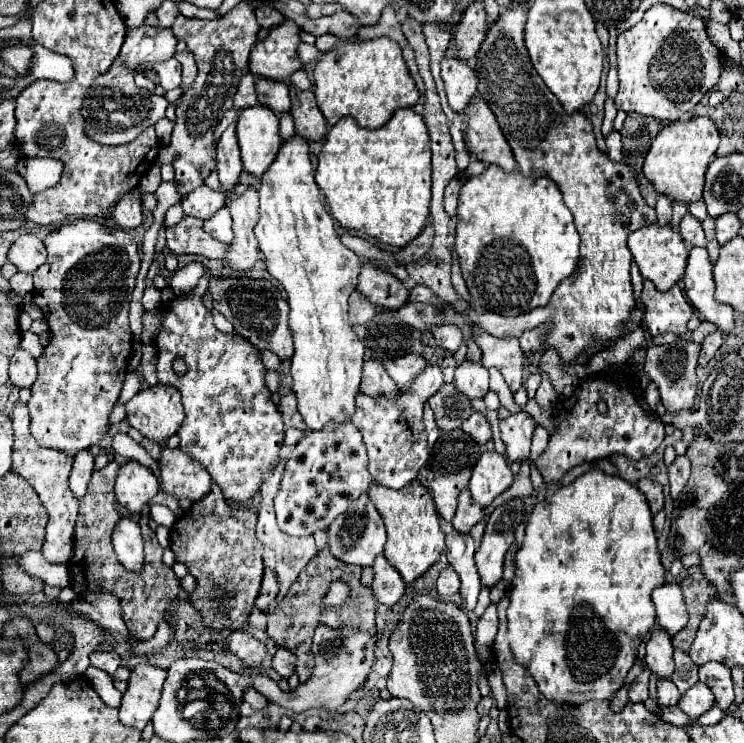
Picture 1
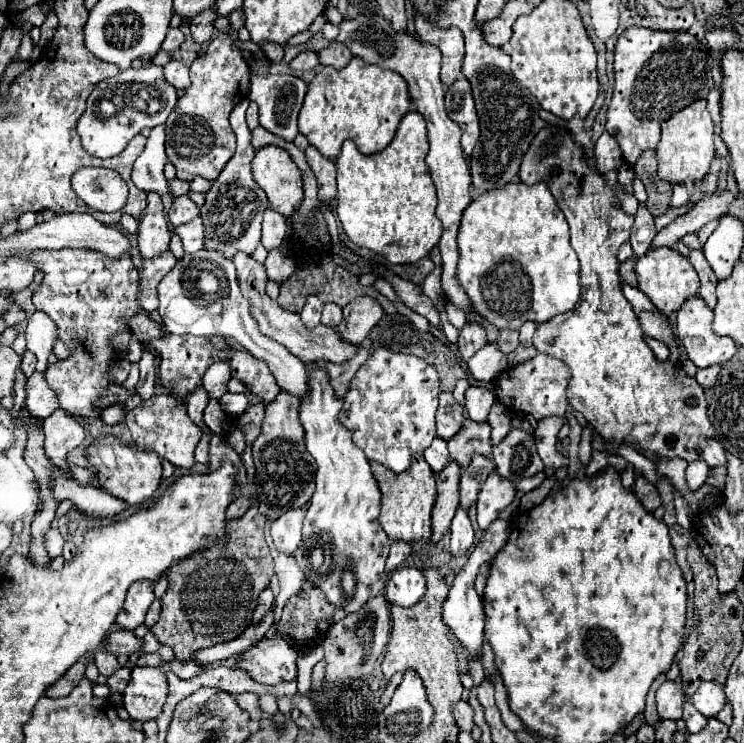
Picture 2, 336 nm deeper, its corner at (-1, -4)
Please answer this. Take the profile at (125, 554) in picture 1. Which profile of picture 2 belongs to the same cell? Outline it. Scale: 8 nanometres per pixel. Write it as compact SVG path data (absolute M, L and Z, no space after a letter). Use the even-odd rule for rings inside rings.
M138 582L136 586L130 586L124 606L116 616L116 624L124 630L138 628L144 622L146 610L152 602L154 602L154 584Z

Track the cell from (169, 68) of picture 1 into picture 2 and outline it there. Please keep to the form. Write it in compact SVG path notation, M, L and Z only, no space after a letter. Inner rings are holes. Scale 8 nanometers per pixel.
M172 60L164 66L164 78L174 86L174 88L188 88L190 86L190 76L188 76L188 66L182 60Z

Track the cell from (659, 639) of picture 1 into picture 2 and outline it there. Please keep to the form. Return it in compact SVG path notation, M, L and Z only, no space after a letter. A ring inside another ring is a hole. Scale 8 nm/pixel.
M664 682L656 692L658 714L662 720L680 720L682 718L682 704L684 694L678 682Z

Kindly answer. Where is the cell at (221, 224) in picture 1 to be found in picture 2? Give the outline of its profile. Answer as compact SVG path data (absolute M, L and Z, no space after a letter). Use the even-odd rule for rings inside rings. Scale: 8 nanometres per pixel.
M194 218L192 222L174 228L174 234L180 236L186 254L198 252L204 246L204 226L202 226L200 218Z

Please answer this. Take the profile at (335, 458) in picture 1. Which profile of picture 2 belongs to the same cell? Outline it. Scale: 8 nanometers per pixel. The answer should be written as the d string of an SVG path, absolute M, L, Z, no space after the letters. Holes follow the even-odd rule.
M298 508L298 510L294 510L294 512L286 512L286 514L282 514L278 520L272 522L270 534L272 534L274 546L276 546L280 552L292 554L292 552L302 544L304 510L306 510L306 508Z

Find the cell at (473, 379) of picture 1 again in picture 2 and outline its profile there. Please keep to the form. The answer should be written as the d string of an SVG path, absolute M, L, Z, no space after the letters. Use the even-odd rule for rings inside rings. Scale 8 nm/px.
M470 386L466 390L466 410L470 420L474 422L486 422L488 412L492 408L492 404L496 402L492 390L482 388L482 386Z

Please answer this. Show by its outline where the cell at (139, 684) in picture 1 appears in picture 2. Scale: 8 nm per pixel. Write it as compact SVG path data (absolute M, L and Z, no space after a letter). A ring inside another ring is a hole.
M136 666L132 678L124 690L124 708L132 720L154 720L160 716L168 696L166 674L160 668Z

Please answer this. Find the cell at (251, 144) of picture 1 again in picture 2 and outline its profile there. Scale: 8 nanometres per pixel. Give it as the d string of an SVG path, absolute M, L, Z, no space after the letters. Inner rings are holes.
M260 148L252 160L252 172L254 180L266 192L272 210L288 218L300 208L304 200L302 176L284 148Z

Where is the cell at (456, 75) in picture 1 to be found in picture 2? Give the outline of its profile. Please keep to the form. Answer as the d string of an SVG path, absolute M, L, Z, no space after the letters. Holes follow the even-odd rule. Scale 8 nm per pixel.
M416 14L416 30L424 42L434 44L442 52L440 78L446 86L452 86L456 82L456 76L460 74L464 58L462 32L458 28L438 28L434 24L428 24L422 14Z

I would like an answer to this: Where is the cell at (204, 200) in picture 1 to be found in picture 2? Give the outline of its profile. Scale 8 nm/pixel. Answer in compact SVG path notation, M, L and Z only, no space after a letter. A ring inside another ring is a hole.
M188 196L174 198L174 202L172 202L170 210L168 210L168 218L170 218L172 226L186 224L186 222L194 220L198 214L200 214L200 208Z

